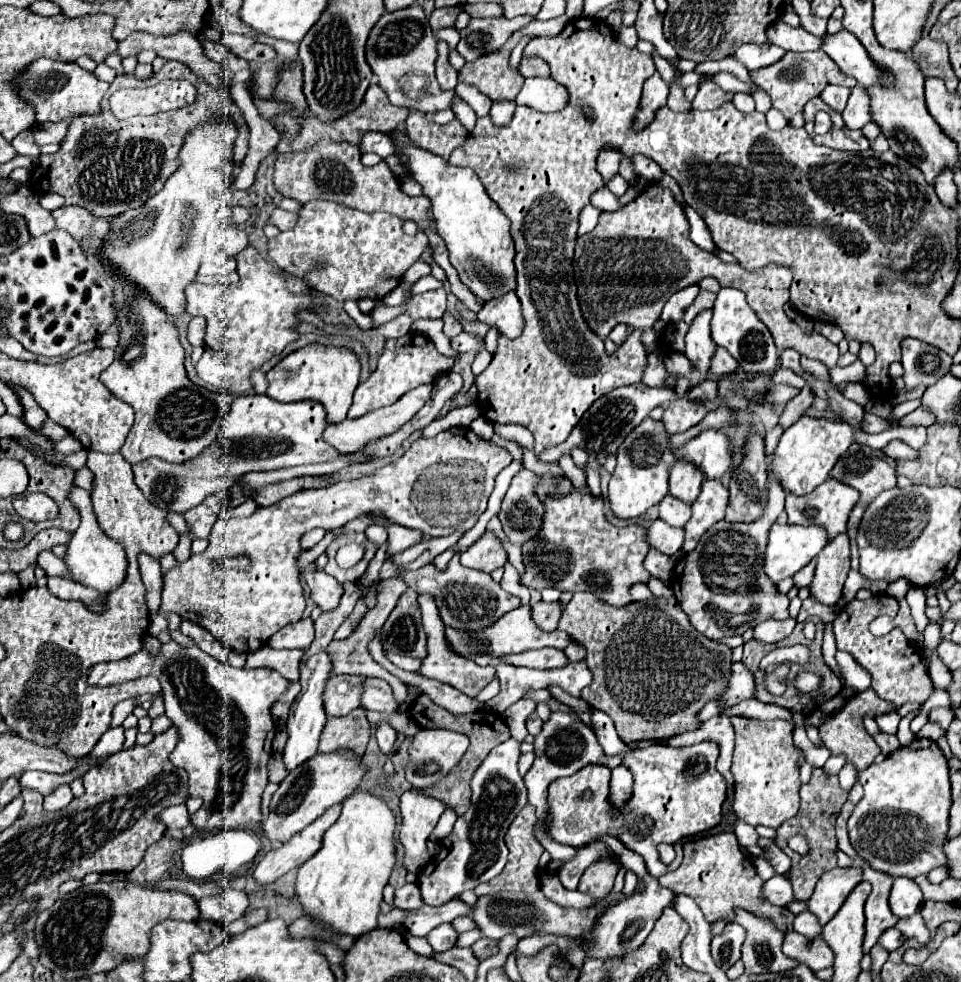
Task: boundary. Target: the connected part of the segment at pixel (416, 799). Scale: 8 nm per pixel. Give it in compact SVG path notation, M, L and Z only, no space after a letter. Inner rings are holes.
M407 789L401 795L401 831L399 841L405 847L403 865L407 871L419 873L431 859L425 843L435 829L441 813L445 811L445 803L425 795L421 789Z

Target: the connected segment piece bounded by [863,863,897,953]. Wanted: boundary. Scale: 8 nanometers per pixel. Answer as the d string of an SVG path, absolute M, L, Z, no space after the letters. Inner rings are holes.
M863 863L863 879L873 885L873 891L865 903L865 941L863 941L863 951L869 953L869 949L877 943L879 935L893 927L897 917L893 915L889 907L889 893L895 877L887 873L875 871L869 863Z

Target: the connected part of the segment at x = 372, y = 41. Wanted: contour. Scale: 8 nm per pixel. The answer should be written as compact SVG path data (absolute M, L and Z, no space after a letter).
M417 3L393 13L383 13L379 23L375 23L375 27L371 29L367 41L367 61L393 105L417 109L431 115L453 109L455 91L443 91L437 83L437 39L429 27L429 19Z

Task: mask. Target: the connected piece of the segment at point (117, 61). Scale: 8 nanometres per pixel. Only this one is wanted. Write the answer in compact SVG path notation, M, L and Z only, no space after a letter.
M110 54L104 61L105 64L109 65L110 67L113 67L117 71L118 76L128 76L128 77L134 77L138 79L138 77L135 77L134 73L127 73L123 69L122 66L122 58L118 54Z

